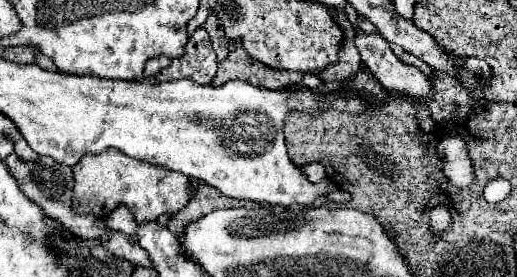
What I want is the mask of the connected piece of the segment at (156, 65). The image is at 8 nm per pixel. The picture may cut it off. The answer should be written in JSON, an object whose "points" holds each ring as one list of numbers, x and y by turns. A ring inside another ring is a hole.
{"points":[[157,56,157,58,151,58,147,64,145,64,145,78,153,78,155,74,159,74,163,68,167,68,171,64,169,58,165,56]]}

